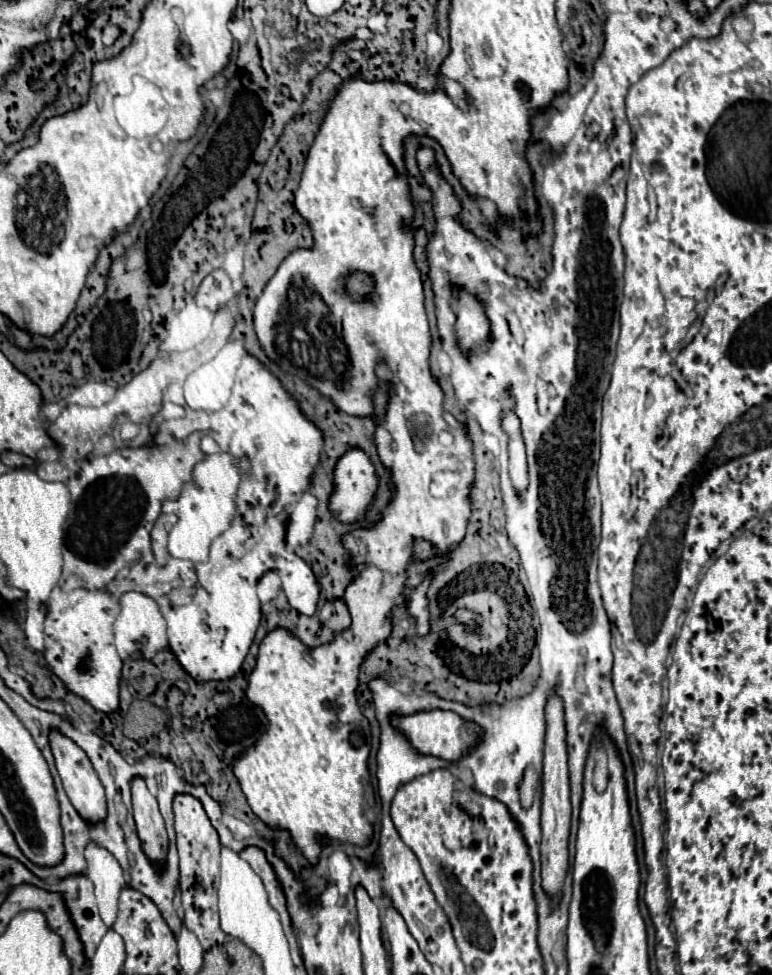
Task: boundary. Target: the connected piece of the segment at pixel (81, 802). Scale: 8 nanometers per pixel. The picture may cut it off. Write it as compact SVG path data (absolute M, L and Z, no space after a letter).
M55 729L49 731L49 745L51 745L53 757L55 757L55 765L57 765L57 771L61 775L63 787L67 791L67 797L71 799L71 803L79 811L79 815L85 817L87 821L101 821L101 819L105 819L105 815L107 815L105 791L103 791L103 785L101 785L99 777L95 775L95 771L91 767L91 761L87 759L85 751L77 743L73 743L71 739L67 739L63 733L59 733Z

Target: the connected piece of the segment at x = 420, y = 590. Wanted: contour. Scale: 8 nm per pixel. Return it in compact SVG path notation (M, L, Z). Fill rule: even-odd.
M427 575L425 581L413 591L413 595L411 595L411 605L409 605L411 615L417 617L417 633L419 633L419 635L427 635L427 633L429 633L429 609L427 609L427 597L425 597L429 579L431 579L431 575Z

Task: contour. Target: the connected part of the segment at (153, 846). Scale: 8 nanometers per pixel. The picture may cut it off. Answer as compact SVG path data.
M135 777L131 781L131 795L133 795L133 815L139 839L143 843L143 851L151 861L163 863L167 855L167 831L157 807L157 799L149 793L143 777Z

